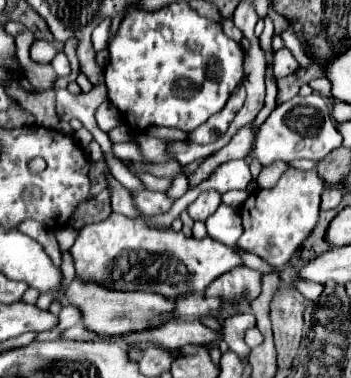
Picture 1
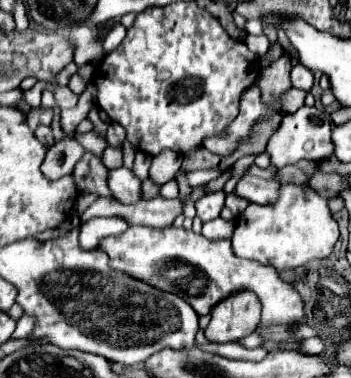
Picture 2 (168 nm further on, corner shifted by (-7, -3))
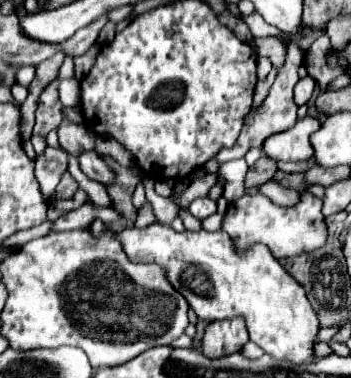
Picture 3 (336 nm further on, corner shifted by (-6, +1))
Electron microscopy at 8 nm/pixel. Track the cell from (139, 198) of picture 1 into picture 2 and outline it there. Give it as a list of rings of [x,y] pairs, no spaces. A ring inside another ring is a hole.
[[[120,167],[120,169],[112,169],[108,175],[108,185],[112,187],[114,195],[118,201],[122,203],[138,203],[142,201],[142,185],[140,181],[132,175],[130,169]]]

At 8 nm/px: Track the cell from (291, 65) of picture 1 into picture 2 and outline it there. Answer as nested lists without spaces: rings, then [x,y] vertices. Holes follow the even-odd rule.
[[[296,63],[296,65],[292,67],[290,77],[292,77],[292,85],[294,85],[294,87],[298,87],[298,89],[306,89],[306,91],[310,91],[310,87],[312,87],[312,83],[314,83],[312,71],[306,69],[302,63]]]

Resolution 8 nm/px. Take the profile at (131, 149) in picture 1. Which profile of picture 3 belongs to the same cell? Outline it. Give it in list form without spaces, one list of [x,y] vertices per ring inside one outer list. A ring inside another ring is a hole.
[[[245,159],[229,161],[229,163],[223,163],[223,165],[221,165],[219,175],[225,179],[223,197],[225,197],[227,201],[237,199],[239,195],[245,193],[245,185],[243,185],[245,173],[247,173],[247,163],[245,163]]]

